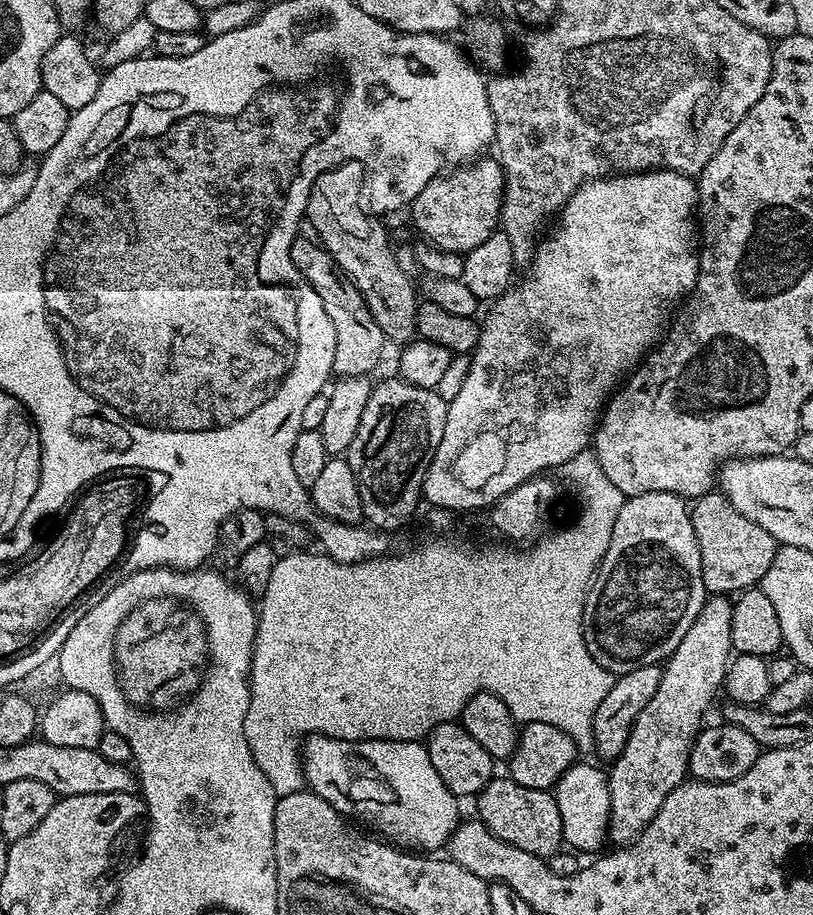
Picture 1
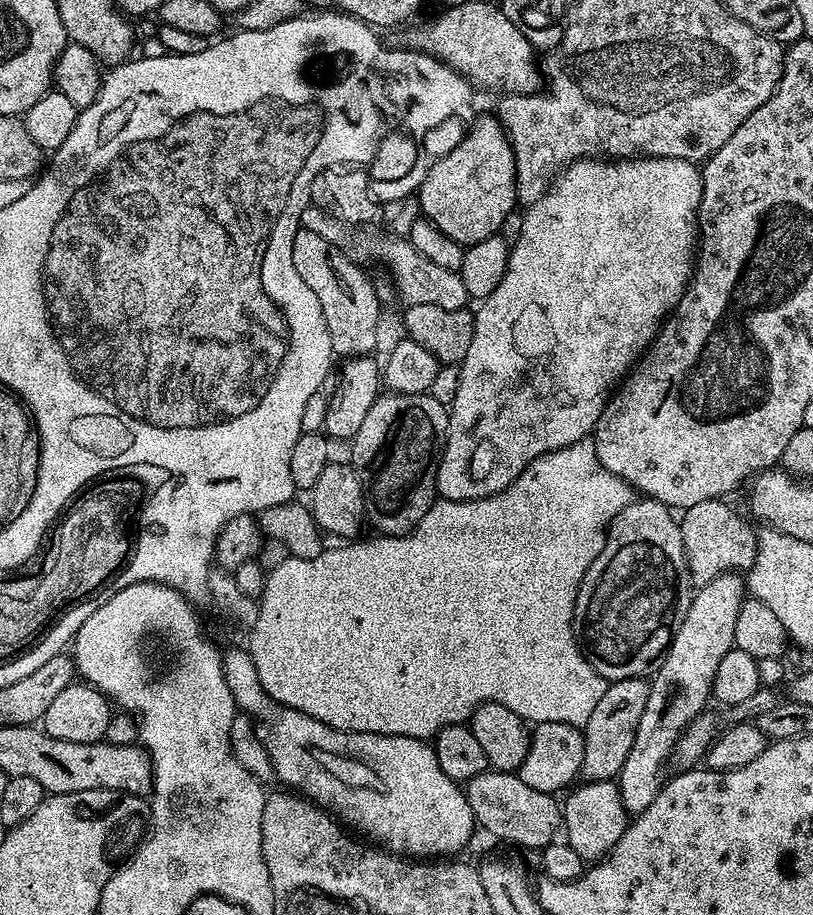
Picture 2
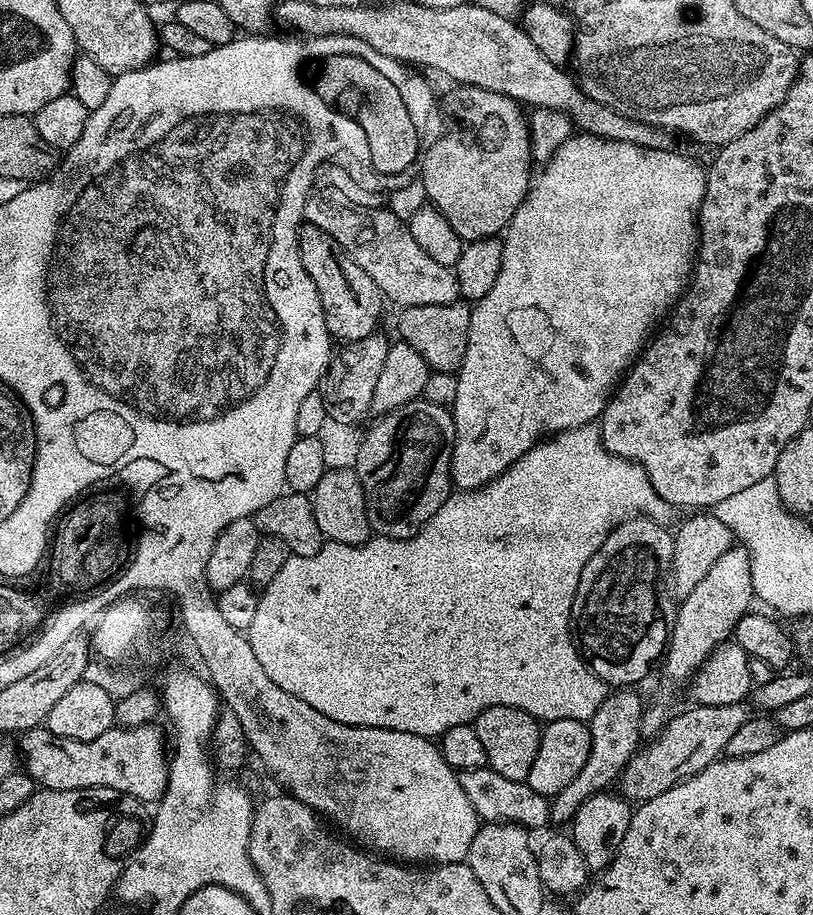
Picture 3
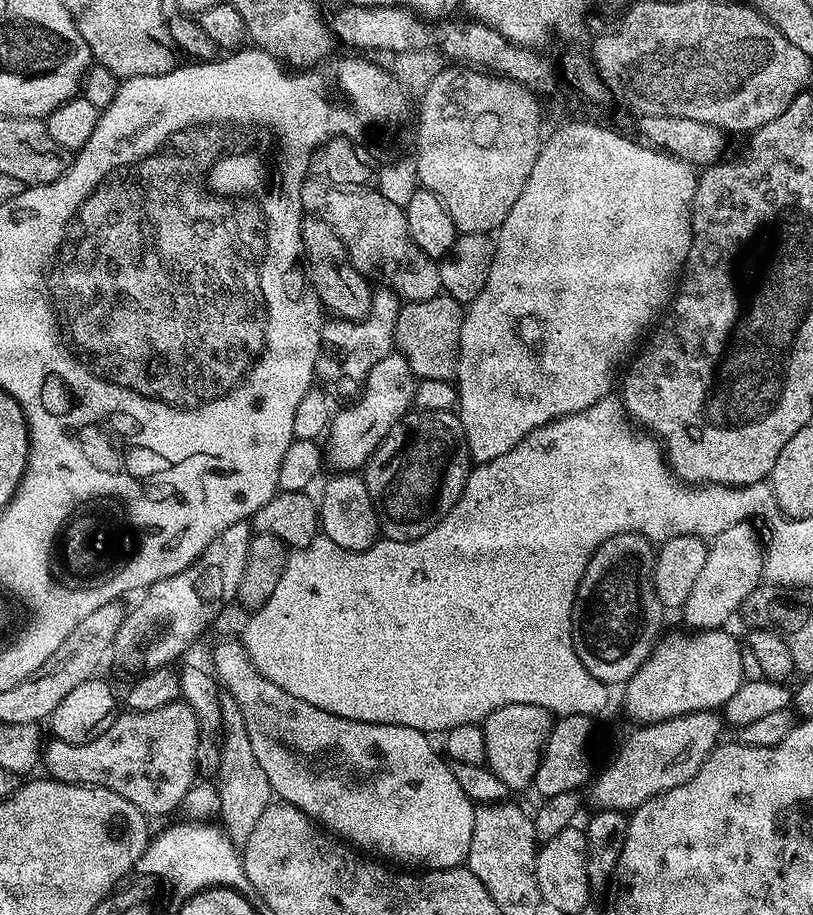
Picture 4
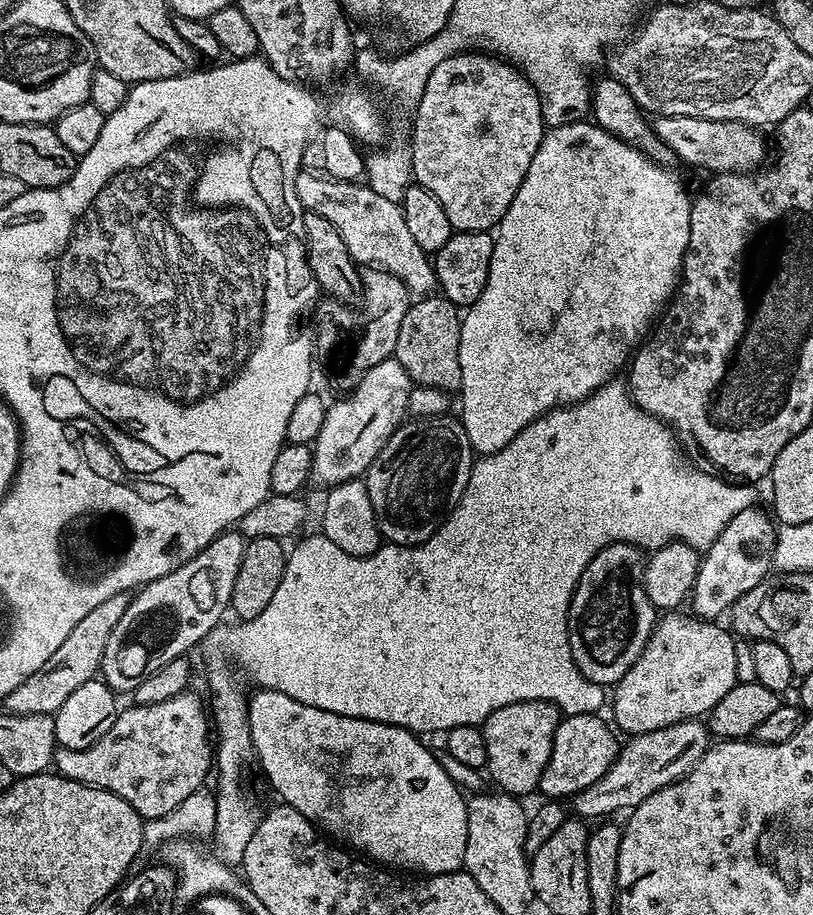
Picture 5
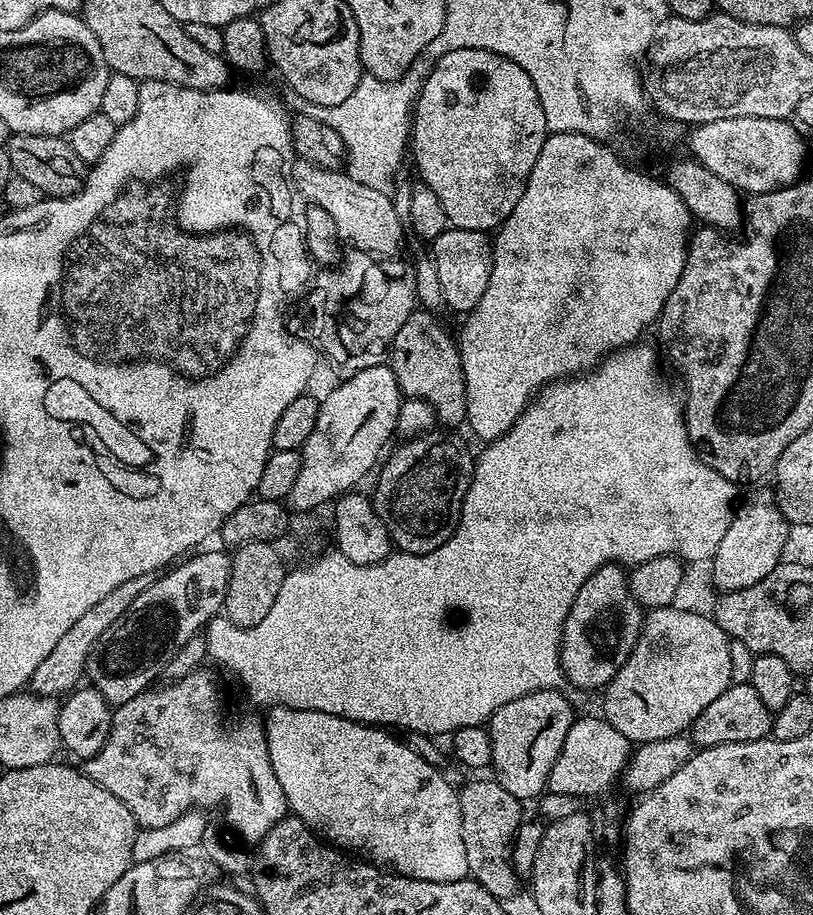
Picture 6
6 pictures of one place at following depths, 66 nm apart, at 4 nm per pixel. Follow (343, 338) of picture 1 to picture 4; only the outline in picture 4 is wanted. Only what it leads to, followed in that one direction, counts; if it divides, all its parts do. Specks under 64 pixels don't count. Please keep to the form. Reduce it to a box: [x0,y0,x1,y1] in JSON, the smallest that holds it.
[300,215,374,320]

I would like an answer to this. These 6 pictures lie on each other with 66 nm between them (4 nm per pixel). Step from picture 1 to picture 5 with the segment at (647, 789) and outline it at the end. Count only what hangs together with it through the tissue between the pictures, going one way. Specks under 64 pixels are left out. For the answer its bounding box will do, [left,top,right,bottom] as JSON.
[690,506,777,622]

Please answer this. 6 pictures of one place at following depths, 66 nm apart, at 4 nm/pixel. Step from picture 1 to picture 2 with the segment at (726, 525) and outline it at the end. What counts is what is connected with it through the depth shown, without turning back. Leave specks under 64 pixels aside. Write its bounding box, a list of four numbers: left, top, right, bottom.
[680,500,757,585]

